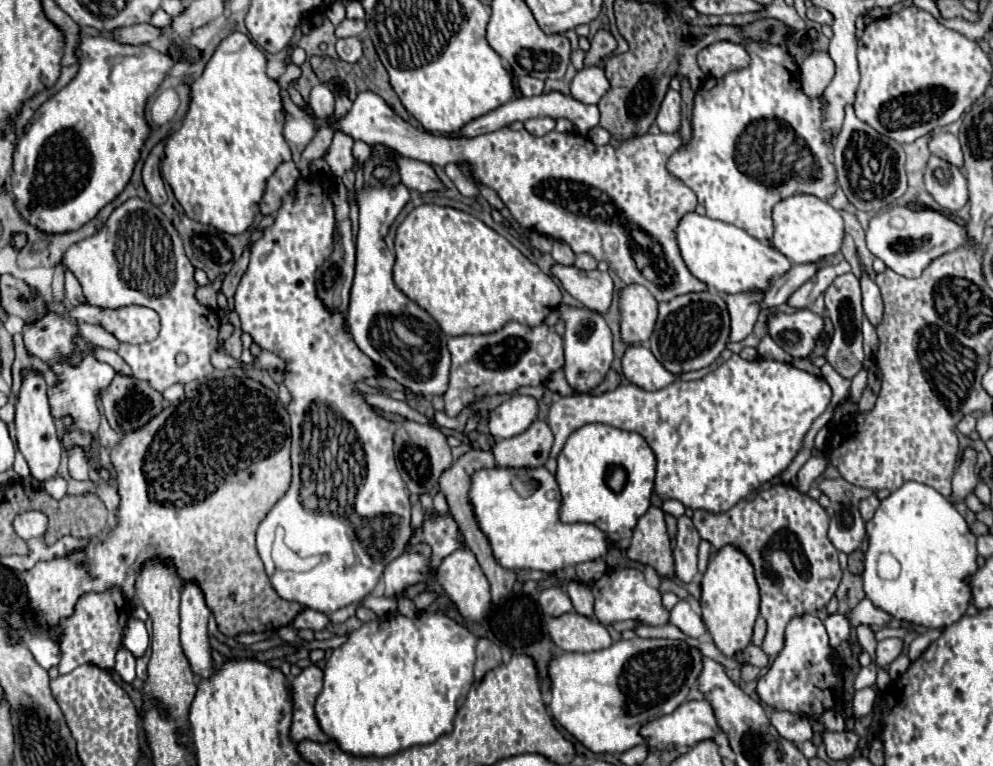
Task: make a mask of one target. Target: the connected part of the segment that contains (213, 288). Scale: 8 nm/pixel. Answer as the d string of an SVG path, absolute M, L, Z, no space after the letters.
M225 274L217 276L211 284L201 286L201 288L197 290L197 300L199 300L203 306L207 306L207 308L211 308L211 310L217 310L217 294L221 292L219 288L221 288L221 284L223 284L223 278L225 278Z

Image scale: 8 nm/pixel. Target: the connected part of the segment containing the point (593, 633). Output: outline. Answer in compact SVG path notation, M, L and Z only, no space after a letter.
M577 612L549 620L549 634L555 646L565 652L593 652L611 646L607 628Z

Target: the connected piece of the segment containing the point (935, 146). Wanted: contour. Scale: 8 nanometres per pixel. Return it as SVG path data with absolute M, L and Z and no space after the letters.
M935 132L933 140L929 142L929 150L939 156L941 160L957 166L965 174L965 160L963 160L963 150L957 140L957 136L949 132Z

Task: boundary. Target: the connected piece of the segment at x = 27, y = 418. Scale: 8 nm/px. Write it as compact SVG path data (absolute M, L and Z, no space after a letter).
M27 370L23 376L21 390L17 394L17 406L15 406L15 430L17 430L17 448L25 456L31 476L39 482L49 480L57 474L59 458L61 458L61 442L55 434L55 424L51 416L51 406L47 398L47 384L45 378L37 370Z

